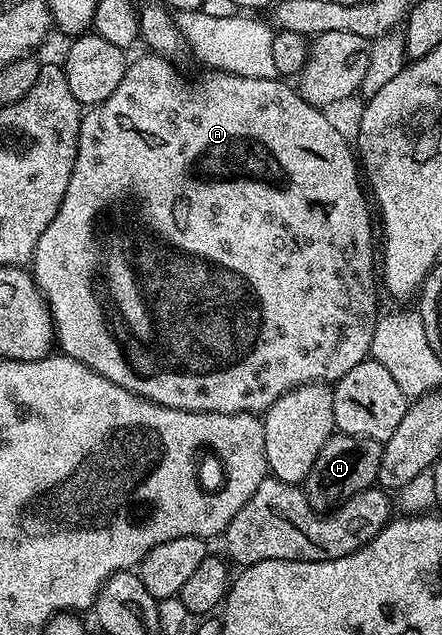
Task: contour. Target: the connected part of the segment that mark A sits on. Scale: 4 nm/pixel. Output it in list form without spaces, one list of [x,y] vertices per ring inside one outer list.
[[[147,52],[147,53],[144,53],[144,55],[145,55],[145,56],[144,56],[144,58],[139,58],[139,59],[137,59],[137,60],[136,60],[136,62],[135,62],[135,59],[134,59],[134,61],[132,61],[132,62],[131,62],[131,63],[130,63],[130,65],[128,65],[128,67],[127,67],[127,71],[126,71],[126,72],[125,72],[125,76],[124,76],[124,77],[123,77],[123,79],[122,79],[122,80],[121,80],[121,84],[117,84],[117,88],[116,88],[116,89],[115,89],[115,91],[114,91],[114,92],[113,92],[113,96],[109,96],[109,97],[108,97],[108,98],[107,98],[107,99],[106,99],[106,100],[104,100],[104,101],[103,101],[103,102],[100,102],[100,103],[99,103],[99,105],[97,105],[97,106],[92,106],[92,107],[90,107],[90,109],[88,109],[88,110],[87,110],[87,111],[86,111],[86,113],[84,113],[84,115],[83,115],[83,123],[82,123],[82,124],[81,124],[81,128],[80,128],[80,129],[79,129],[79,151],[78,151],[78,152],[77,152],[77,156],[76,156],[76,157],[75,157],[75,163],[74,163],[74,164],[73,164],[73,176],[69,176],[69,188],[68,188],[68,189],[67,189],[67,191],[66,191],[66,192],[65,192],[65,200],[61,200],[61,208],[57,208],[57,216],[53,216],[53,220],[52,220],[52,221],[51,221],[51,223],[50,223],[50,224],[49,224],[49,228],[45,228],[45,232],[41,232],[41,240],[37,240],[37,248],[36,248],[36,249],[35,249],[35,255],[33,255],[33,257],[32,257],[32,258],[31,258],[31,261],[30,261],[30,263],[29,263],[29,270],[30,270],[30,273],[31,273],[31,274],[32,274],[32,275],[33,275],[33,277],[34,277],[34,279],[35,279],[35,282],[36,282],[36,283],[37,283],[37,285],[38,285],[38,286],[39,286],[39,291],[40,291],[40,292],[42,292],[42,293],[43,293],[43,296],[44,296],[44,298],[46,298],[46,299],[47,299],[47,304],[48,304],[48,306],[50,306],[50,307],[51,307],[51,319],[52,319],[52,320],[53,320],[53,321],[54,321],[54,322],[55,322],[55,341],[56,341],[56,343],[57,343],[57,346],[58,346],[58,349],[59,349],[59,350],[60,350],[60,351],[62,351],[62,353],[64,353],[64,354],[68,354],[68,356],[69,356],[69,357],[70,357],[70,358],[72,358],[72,359],[73,359],[73,360],[77,360],[77,361],[78,361],[78,362],[84,362],[84,364],[86,364],[86,365],[87,365],[87,366],[88,366],[88,367],[89,367],[89,368],[93,368],[93,372],[97,372],[97,373],[98,373],[98,374],[100,374],[100,375],[101,375],[101,376],[105,376],[105,380],[113,380],[113,384],[117,384],[117,385],[118,385],[118,386],[120,386],[120,387],[121,387],[121,388],[125,388],[125,389],[126,389],[126,390],[128,390],[128,391],[129,391],[129,392],[133,392],[133,393],[134,393],[134,394],[140,394],[140,395],[141,395],[141,396],[142,396],[142,398],[147,398],[147,399],[149,399],[149,400],[150,400],[150,401],[151,401],[151,402],[156,402],[156,403],[157,403],[157,404],[161,404],[161,405],[162,405],[162,406],[168,406],[168,407],[169,407],[169,408],[177,408],[177,409],[178,409],[178,410],[188,410],[188,411],[189,411],[189,412],[221,412],[221,413],[222,413],[222,414],[257,414],[257,415],[262,415],[262,414],[263,414],[263,413],[264,413],[264,412],[266,412],[266,410],[267,410],[267,409],[268,409],[268,408],[270,408],[270,406],[271,406],[271,405],[272,405],[272,404],[273,404],[273,403],[275,403],[275,402],[276,402],[276,400],[277,400],[277,399],[279,399],[279,398],[280,398],[280,396],[281,396],[281,395],[283,395],[283,394],[284,394],[284,393],[285,393],[285,392],[289,392],[289,391],[290,391],[290,390],[292,390],[292,389],[293,389],[293,387],[295,387],[295,386],[305,386],[305,385],[308,385],[308,384],[334,384],[334,383],[336,383],[336,382],[338,382],[338,381],[339,381],[339,378],[340,378],[340,377],[341,377],[341,376],[345,376],[345,372],[349,372],[349,368],[357,368],[357,364],[361,364],[361,363],[362,363],[362,362],[366,362],[366,361],[368,361],[368,358],[369,358],[369,355],[370,355],[370,353],[371,353],[371,341],[372,341],[372,340],[373,340],[373,332],[374,332],[374,331],[375,331],[375,323],[376,323],[376,322],[378,322],[378,321],[379,321],[379,319],[380,319],[380,317],[381,317],[381,309],[380,309],[380,310],[379,310],[379,298],[378,298],[378,296],[377,296],[377,295],[375,295],[375,282],[376,282],[376,286],[377,286],[377,238],[376,238],[376,235],[375,235],[375,238],[374,238],[374,236],[373,236],[373,235],[371,235],[371,214],[372,214],[372,218],[373,218],[373,210],[372,210],[372,207],[371,207],[371,206],[370,206],[370,205],[369,205],[369,202],[368,202],[368,206],[369,206],[369,207],[367,207],[367,202],[366,202],[366,200],[365,200],[365,199],[363,199],[363,190],[364,190],[364,194],[365,194],[365,186],[364,186],[364,183],[363,183],[363,182],[362,182],[362,181],[361,181],[361,166],[360,166],[360,163],[359,163],[359,162],[358,162],[358,161],[357,161],[357,154],[356,154],[356,151],[355,151],[355,150],[354,150],[354,149],[353,149],[353,146],[352,146],[352,143],[351,143],[351,146],[350,146],[350,144],[349,144],[349,143],[347,143],[347,142],[346,142],[346,140],[345,140],[345,139],[343,139],[343,134],[342,134],[342,132],[341,132],[341,131],[339,131],[339,130],[338,130],[338,128],[337,128],[337,127],[335,127],[335,126],[334,126],[334,124],[333,124],[333,123],[331,123],[331,122],[330,122],[330,120],[329,120],[329,119],[327,119],[327,118],[326,118],[326,116],[325,116],[325,115],[323,115],[323,114],[326,114],[326,113],[324,113],[324,111],[323,111],[323,110],[322,110],[322,109],[320,109],[320,107],[317,107],[317,106],[314,106],[314,105],[313,105],[313,104],[309,104],[309,103],[308,103],[308,102],[307,102],[307,101],[305,101],[305,100],[304,100],[304,98],[303,98],[303,97],[302,97],[302,96],[301,96],[301,95],[299,95],[299,92],[298,92],[298,89],[296,89],[296,87],[295,87],[295,86],[294,86],[294,85],[291,85],[291,84],[288,84],[288,83],[287,83],[287,82],[286,82],[286,81],[283,81],[283,80],[280,80],[280,79],[279,79],[279,78],[250,78],[250,77],[249,77],[249,76],[237,76],[237,75],[236,75],[236,74],[227,74],[227,73],[226,73],[226,72],[224,72],[224,70],[217,70],[217,71],[214,71],[214,72],[207,72],[207,75],[205,75],[205,76],[204,76],[204,78],[203,78],[203,83],[201,83],[201,84],[200,84],[200,86],[194,86],[194,84],[193,84],[193,83],[191,83],[191,82],[190,82],[190,80],[189,80],[189,79],[187,79],[187,78],[182,78],[182,76],[181,76],[181,75],[179,75],[179,74],[178,74],[178,72],[177,72],[177,71],[175,71],[175,70],[174,70],[174,68],[173,68],[173,67],[171,67],[171,62],[172,62],[172,59],[171,59],[171,58],[170,58],[170,57],[167,57],[167,56],[164,56],[164,55],[161,55],[161,54],[157,54],[157,53],[154,53],[154,52]]]

